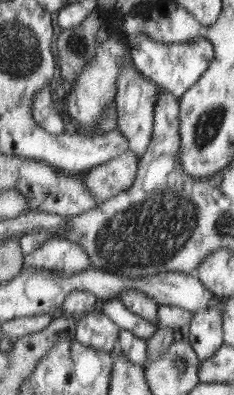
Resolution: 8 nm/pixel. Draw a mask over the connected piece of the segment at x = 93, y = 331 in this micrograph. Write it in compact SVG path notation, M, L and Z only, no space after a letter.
M100 310L82 314L78 319L75 338L84 345L102 351L111 351L119 342L121 328Z

